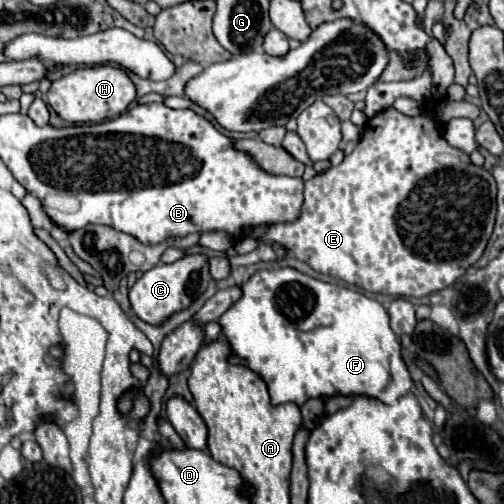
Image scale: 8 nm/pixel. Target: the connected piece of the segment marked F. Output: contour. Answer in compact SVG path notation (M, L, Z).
M293 268L259 270L243 286L243 296L221 318L223 338L229 340L233 358L259 372L269 386L271 404L279 406L293 402L299 408L309 398L333 396L367 396L369 390L379 390L377 400L391 402L411 392L415 380L401 354L401 342L389 326L389 312L373 298L361 292L351 292L345 286L327 284L301 274Z

